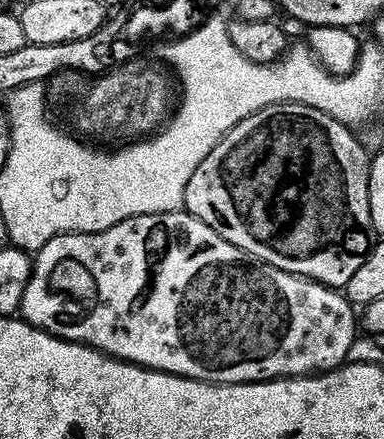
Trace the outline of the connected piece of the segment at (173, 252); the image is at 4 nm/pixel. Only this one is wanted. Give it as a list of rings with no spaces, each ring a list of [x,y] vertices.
[[[184,209],[132,215],[102,231],[71,231],[67,235],[56,235],[35,252],[32,261],[33,272],[27,281],[27,289],[23,289],[19,312],[20,318],[25,322],[51,333],[57,339],[65,339],[68,343],[83,343],[86,347],[94,347],[96,351],[110,355],[112,359],[121,359],[136,367],[146,367],[184,379],[198,379],[204,383],[262,383],[268,379],[320,375],[335,370],[350,358],[353,338],[359,332],[359,319],[355,314],[354,304],[340,290],[324,287],[314,279],[305,279],[301,275],[275,269],[275,265],[267,265],[267,261],[257,259],[251,253],[231,245],[231,241],[219,237],[219,233],[211,229],[211,225],[203,225],[199,217]]]

